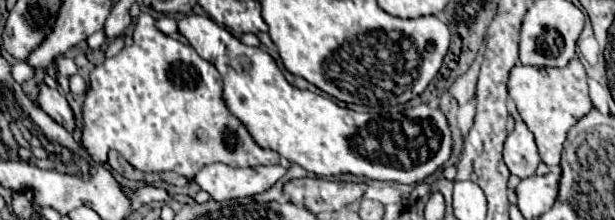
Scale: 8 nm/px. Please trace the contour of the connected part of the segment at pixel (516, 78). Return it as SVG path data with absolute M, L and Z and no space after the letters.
M577 56L563 68L539 68L539 66L515 64L513 70L509 72L507 90L513 102L517 104L519 116L535 136L541 160L547 166L557 168L569 128L579 118L583 118L593 106L587 90L587 74L583 64L579 62Z

